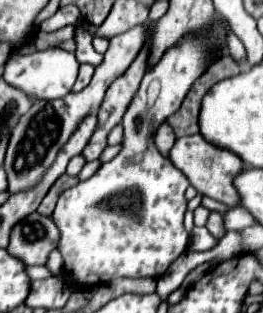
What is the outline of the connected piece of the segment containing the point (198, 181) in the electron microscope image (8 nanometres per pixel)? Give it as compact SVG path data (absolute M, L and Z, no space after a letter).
M200 133L190 135L190 137L180 137L176 139L172 151L170 151L170 161L190 179L190 185L196 187L200 195L210 195L212 199L228 205L228 207L238 207L238 191L234 191L234 175L238 171L244 171L246 165L234 155L232 151L214 147L210 141L206 141Z

